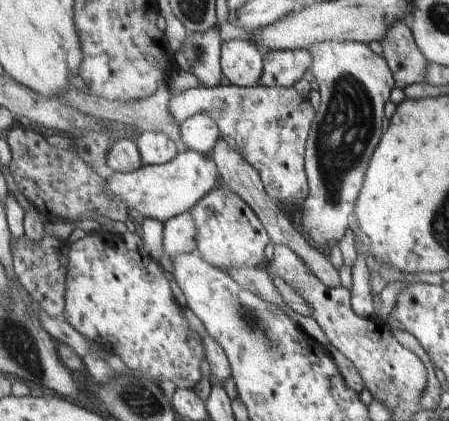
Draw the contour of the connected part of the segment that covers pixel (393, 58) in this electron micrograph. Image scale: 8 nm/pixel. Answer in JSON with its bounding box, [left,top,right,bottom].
[380,20,429,89]

